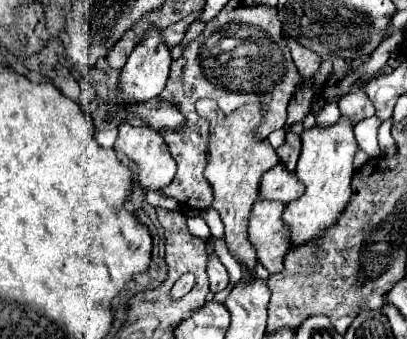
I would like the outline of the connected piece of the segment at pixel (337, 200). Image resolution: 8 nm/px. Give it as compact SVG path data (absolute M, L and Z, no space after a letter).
M340 116L340 120L332 126L312 126L308 130L302 130L302 154L296 166L296 174L300 182L304 182L306 192L302 198L290 202L284 212L284 222L290 226L290 240L292 244L300 246L308 240L314 240L322 234L326 226L336 222L338 214L344 210L352 188L352 176L354 176L354 154L358 148L356 136L354 136L354 124L348 116Z

